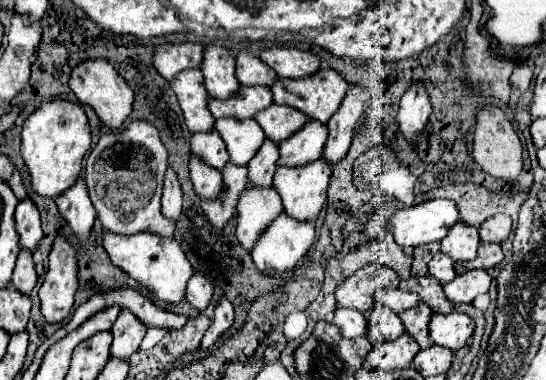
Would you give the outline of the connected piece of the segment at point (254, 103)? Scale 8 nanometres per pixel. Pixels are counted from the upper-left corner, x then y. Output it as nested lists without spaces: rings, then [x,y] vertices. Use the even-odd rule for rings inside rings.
[[[241,86],[231,98],[219,100],[219,98],[209,98],[207,108],[211,110],[213,118],[253,118],[255,112],[267,108],[273,102],[271,88],[269,86]]]

